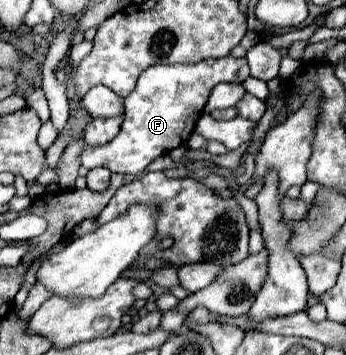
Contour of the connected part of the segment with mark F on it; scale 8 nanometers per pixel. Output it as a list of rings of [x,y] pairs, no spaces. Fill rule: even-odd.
[[[225,56],[219,60],[207,58],[195,64],[163,64],[147,68],[137,82],[137,88],[125,98],[125,120],[119,134],[105,146],[85,146],[81,154],[81,166],[105,167],[121,174],[141,174],[155,158],[187,144],[193,134],[213,86],[221,82],[241,84],[249,76],[247,60]]]

